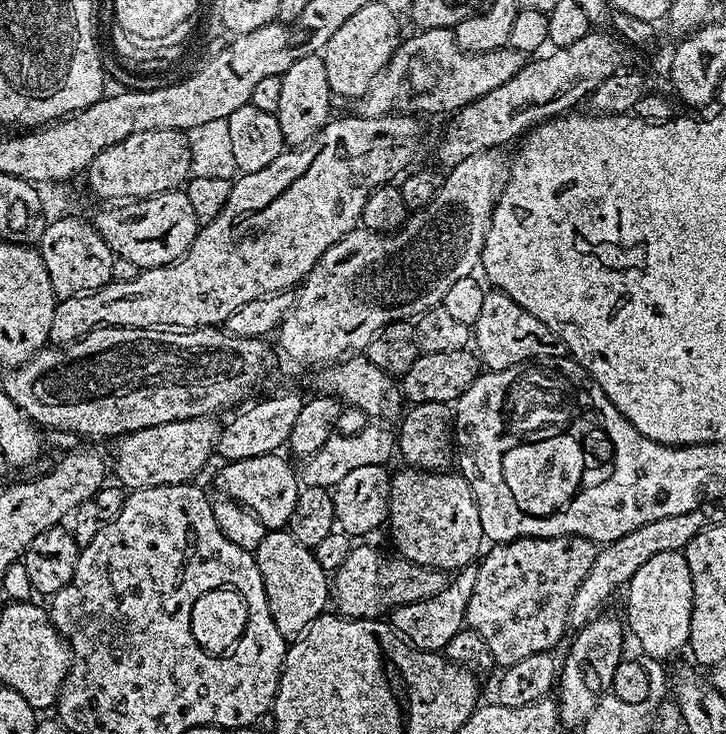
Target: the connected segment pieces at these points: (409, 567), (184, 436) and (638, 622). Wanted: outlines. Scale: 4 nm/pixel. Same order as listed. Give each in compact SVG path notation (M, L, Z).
M368 542L357 543L350 550L346 562L342 562L342 566L338 566L338 570L331 577L330 596L339 615L350 620L384 618L393 608L430 598L448 585L449 577L441 569L412 564L403 558L391 560L378 549L364 543Z
M201 418L198 420L179 420L178 422L166 422L162 426L150 426L146 430L128 432L119 437L112 448L112 460L110 456L110 468L116 471L116 476L125 489L135 490L149 488L150 486L162 486L163 484L187 484L204 468L204 463L214 456L218 424L215 419Z
M683 552L654 554L650 562L638 566L638 570L629 578L627 627L636 635L640 648L652 660L664 660L672 656L681 647L687 645L690 638L690 614L692 613L692 579L690 566Z

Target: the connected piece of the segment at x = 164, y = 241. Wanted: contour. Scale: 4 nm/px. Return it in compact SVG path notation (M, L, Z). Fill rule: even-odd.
M184 190L154 194L145 200L116 202L101 208L104 209L94 218L98 234L102 234L106 246L110 246L116 256L130 258L130 262L141 270L166 266L182 259L198 231L190 198Z

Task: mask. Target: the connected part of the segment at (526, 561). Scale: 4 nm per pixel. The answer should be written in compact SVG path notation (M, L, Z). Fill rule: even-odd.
M523 536L521 540L492 544L489 549L483 553L476 568L474 594L470 594L466 624L482 634L493 661L501 669L506 669L514 666L514 662L522 662L522 658L530 658L530 654L552 652L555 644L563 638L564 631L569 631L568 615L574 596L578 594L578 586L582 586L582 578L586 578L590 566L594 566L598 546L593 540L581 536Z

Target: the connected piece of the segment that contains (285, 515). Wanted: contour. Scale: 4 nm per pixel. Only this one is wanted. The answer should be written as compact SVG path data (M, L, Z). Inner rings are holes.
M271 452L270 454L262 454L258 458L242 458L241 460L230 460L224 463L221 463L219 466L220 473L216 476L216 488L221 497L227 498L229 500L233 500L234 502L238 502L243 508L248 508L252 513L257 516L258 519L262 522L262 526L266 526L269 530L284 530L287 529L288 523L290 522L290 514L294 514L294 502L298 502L298 494L301 490L301 483L298 479L298 472L295 467L291 468L290 465L287 464L286 461L283 460L283 455L277 454L275 452Z

